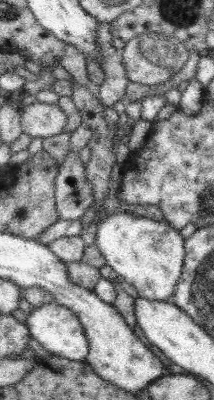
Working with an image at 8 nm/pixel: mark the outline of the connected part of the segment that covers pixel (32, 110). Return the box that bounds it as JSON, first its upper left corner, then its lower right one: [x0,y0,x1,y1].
[19,100,67,138]

